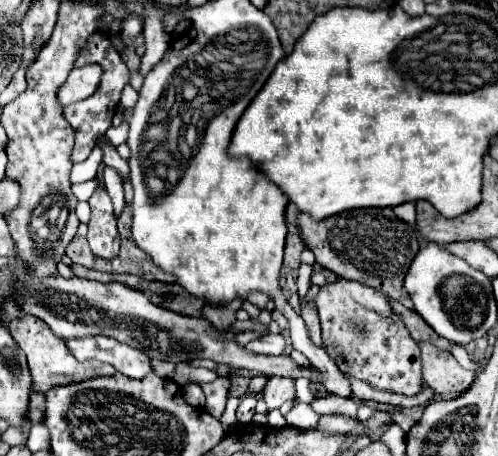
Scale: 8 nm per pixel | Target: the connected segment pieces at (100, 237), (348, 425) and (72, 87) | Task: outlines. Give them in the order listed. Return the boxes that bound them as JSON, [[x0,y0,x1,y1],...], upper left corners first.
[[86,196,120,258],[318,416,364,434],[58,64,104,106]]

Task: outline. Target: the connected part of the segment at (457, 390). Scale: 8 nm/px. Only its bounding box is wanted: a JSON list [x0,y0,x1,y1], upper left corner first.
[418,342,474,394]

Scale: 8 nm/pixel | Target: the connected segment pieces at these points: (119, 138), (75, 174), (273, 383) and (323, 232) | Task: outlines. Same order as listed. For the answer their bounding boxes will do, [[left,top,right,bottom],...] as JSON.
[[106,108,132,146],[70,146,102,184],[264,376,296,410],[298,208,420,308]]

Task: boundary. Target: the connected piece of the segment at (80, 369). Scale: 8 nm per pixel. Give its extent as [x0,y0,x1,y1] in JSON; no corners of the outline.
[8,314,116,392]

